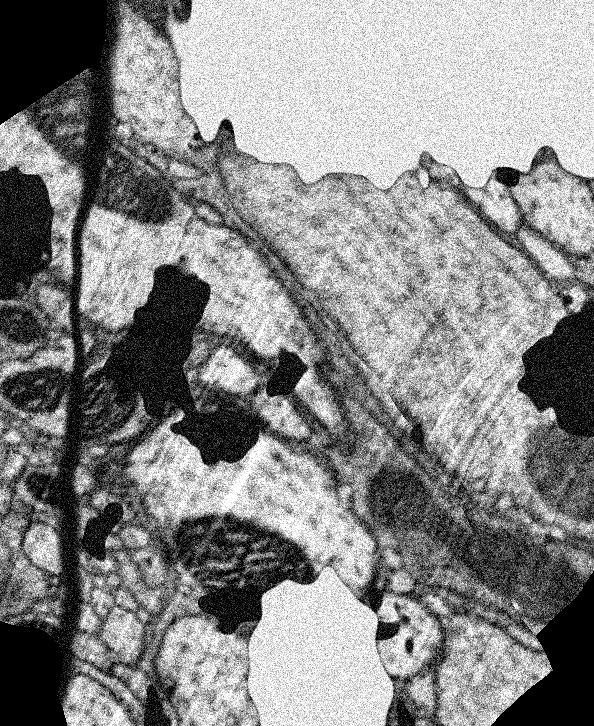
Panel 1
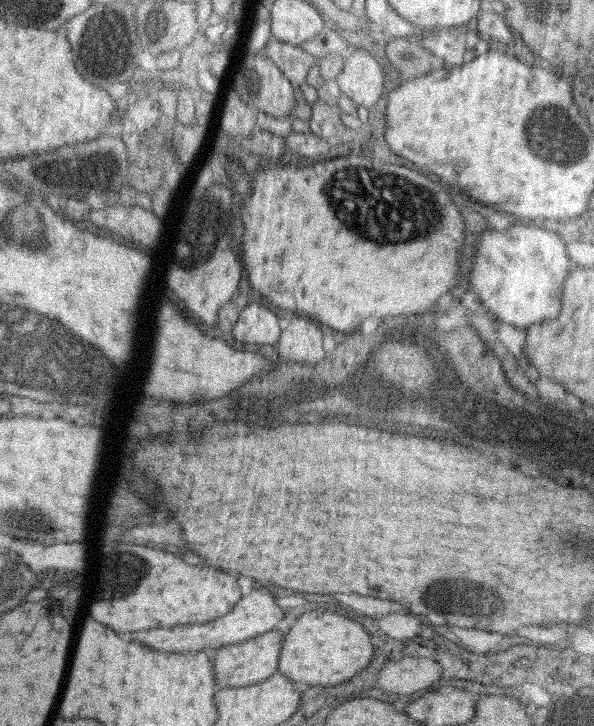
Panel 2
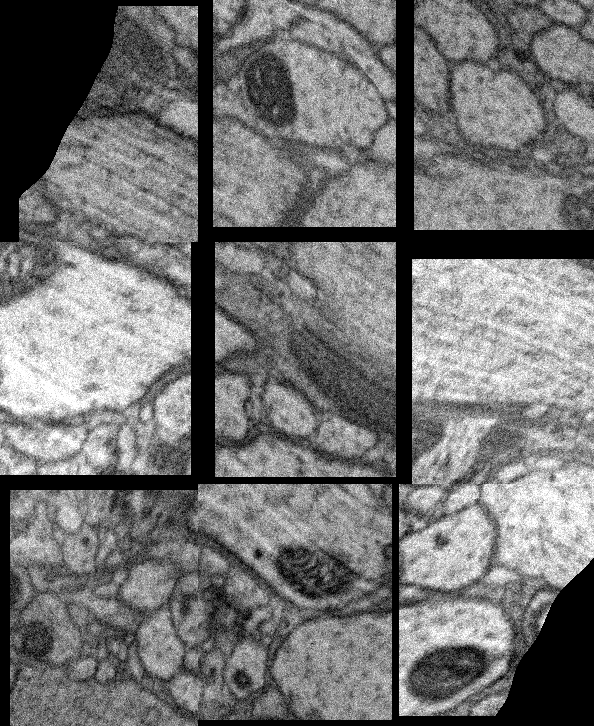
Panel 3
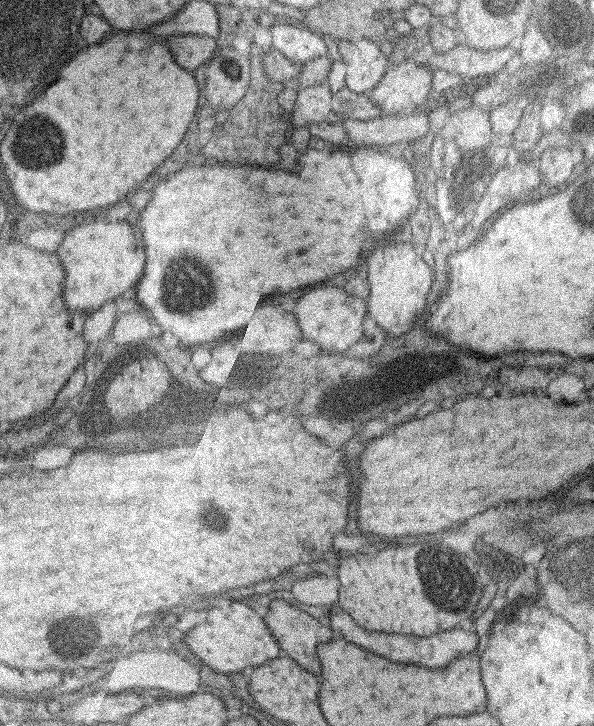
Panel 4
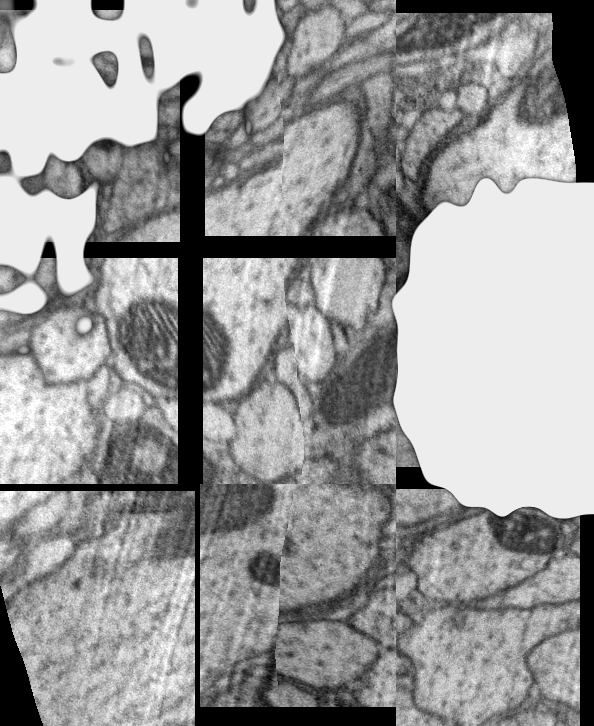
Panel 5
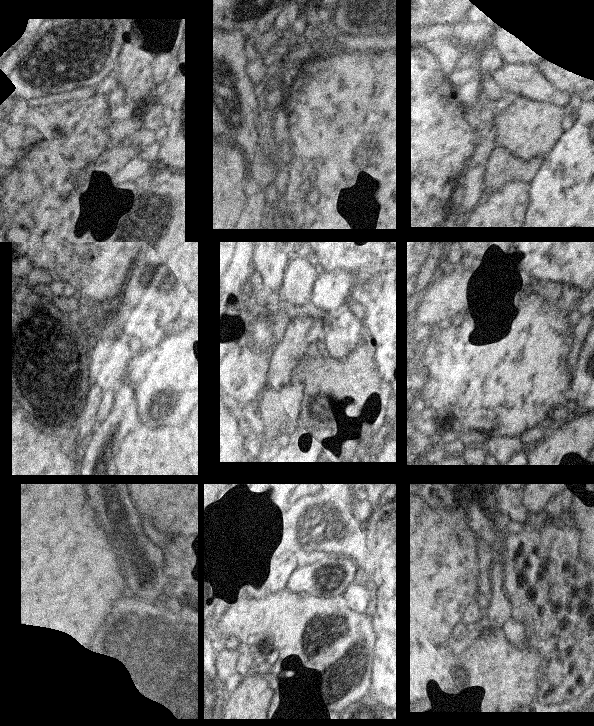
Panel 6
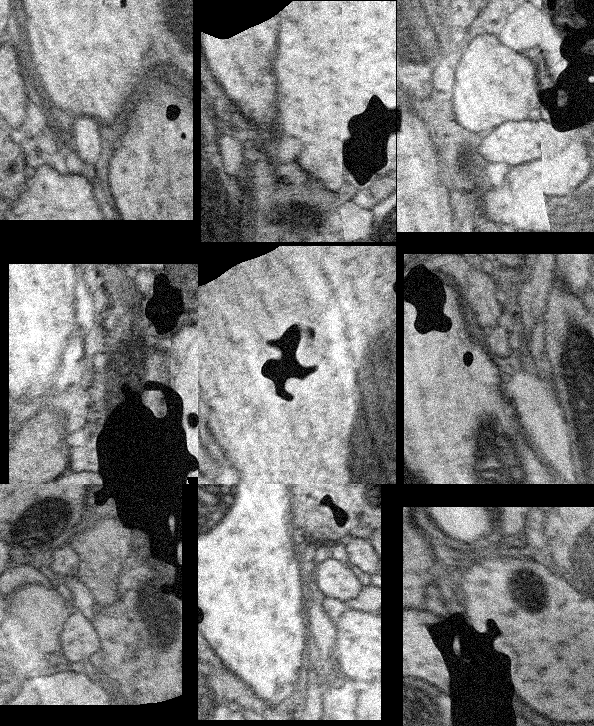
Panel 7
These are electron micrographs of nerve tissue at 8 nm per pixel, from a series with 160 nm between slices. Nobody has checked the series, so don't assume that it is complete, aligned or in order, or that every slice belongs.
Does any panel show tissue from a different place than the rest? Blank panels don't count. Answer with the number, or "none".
6

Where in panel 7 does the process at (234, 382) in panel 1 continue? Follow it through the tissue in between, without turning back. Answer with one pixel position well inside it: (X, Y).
(512, 143)

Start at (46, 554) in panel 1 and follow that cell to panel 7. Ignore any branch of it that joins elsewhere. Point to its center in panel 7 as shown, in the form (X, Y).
(334, 579)

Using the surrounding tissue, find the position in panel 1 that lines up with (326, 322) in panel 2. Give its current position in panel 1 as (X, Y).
(302, 457)

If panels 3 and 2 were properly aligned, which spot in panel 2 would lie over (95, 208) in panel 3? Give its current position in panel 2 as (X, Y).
(54, 437)

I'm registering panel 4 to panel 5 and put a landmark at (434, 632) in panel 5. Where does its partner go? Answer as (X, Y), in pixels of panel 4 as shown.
(333, 647)

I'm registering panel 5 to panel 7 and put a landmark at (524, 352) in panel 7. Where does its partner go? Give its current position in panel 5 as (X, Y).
(470, 74)

